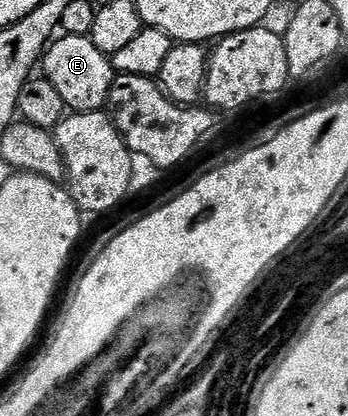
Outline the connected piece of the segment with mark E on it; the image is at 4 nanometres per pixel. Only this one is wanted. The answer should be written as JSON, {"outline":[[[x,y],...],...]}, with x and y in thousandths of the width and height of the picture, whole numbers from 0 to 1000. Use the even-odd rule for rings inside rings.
{"outline":[[[172,87],[149,96],[118,139],[118,175],[175,226],[184,255],[207,272],[287,267],[319,240],[325,190],[336,183],[310,130],[279,123],[259,87]]]}

